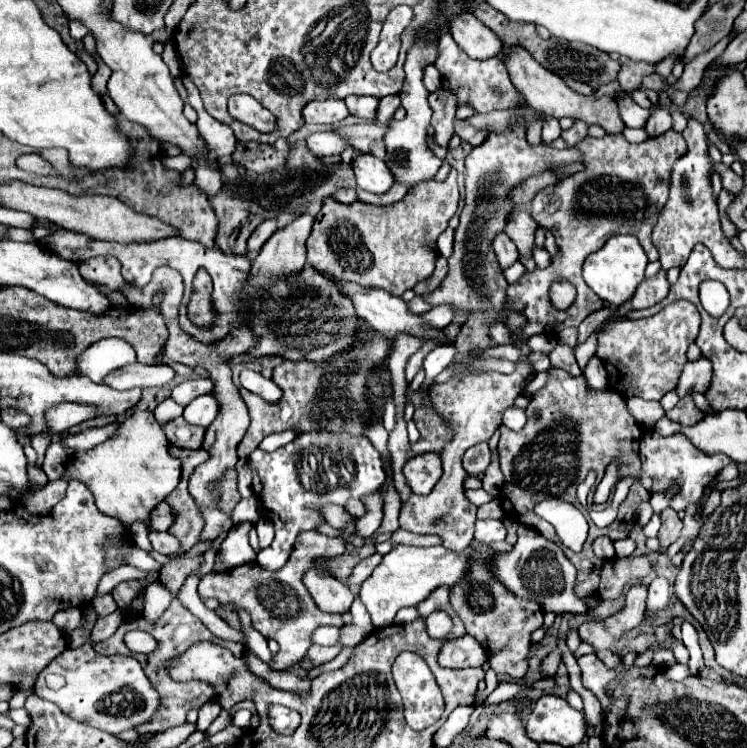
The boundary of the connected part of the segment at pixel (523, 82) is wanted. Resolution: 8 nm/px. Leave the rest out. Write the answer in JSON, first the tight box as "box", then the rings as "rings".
{"box":[502,46,624,134],"rings":[[[504,46],[504,54],[502,54],[502,60],[506,64],[506,70],[510,74],[510,80],[514,84],[514,88],[526,98],[528,106],[534,108],[540,116],[544,118],[572,118],[572,120],[582,120],[586,124],[596,124],[596,126],[602,126],[606,130],[606,134],[618,134],[624,130],[624,122],[620,126],[620,112],[618,112],[618,104],[616,100],[610,96],[602,96],[602,98],[596,98],[594,94],[592,96],[582,96],[574,90],[570,90],[564,80],[556,74],[552,74],[550,70],[546,70],[544,66],[540,66],[524,48],[514,48],[510,52],[508,46]]]}

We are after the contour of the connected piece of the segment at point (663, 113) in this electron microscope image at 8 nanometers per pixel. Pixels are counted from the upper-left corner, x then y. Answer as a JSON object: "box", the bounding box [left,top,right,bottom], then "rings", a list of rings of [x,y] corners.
{"box":[644,108,672,138],"rings":[[[656,108],[654,112],[652,112],[652,116],[650,116],[650,120],[646,122],[646,126],[644,126],[644,130],[646,130],[646,134],[648,134],[648,138],[656,138],[656,136],[660,136],[660,134],[664,134],[666,130],[670,130],[672,128],[672,118],[670,118],[670,112],[666,110],[666,108]]]}

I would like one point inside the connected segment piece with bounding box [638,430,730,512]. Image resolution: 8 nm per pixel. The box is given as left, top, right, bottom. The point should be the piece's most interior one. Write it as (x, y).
(667, 461)

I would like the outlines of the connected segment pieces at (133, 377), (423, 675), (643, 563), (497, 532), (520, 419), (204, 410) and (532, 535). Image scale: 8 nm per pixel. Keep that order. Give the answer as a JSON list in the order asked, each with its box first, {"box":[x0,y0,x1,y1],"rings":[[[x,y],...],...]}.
[{"box":[104,362,176,390],"rings":[[[140,362],[134,364],[126,364],[124,368],[118,368],[114,372],[110,372],[104,382],[106,386],[114,388],[114,390],[130,390],[130,388],[148,388],[148,386],[164,386],[168,384],[172,378],[176,376],[176,372],[166,366],[144,366]]]},{"box":[394,652,444,730],"rings":[[[404,652],[404,654],[400,654],[400,658],[396,658],[394,680],[396,680],[396,688],[402,696],[406,724],[412,730],[424,730],[424,728],[432,726],[436,720],[440,720],[440,716],[444,712],[444,698],[440,694],[440,688],[436,684],[434,674],[428,670],[428,664],[418,654]]]},{"box":[596,556,652,600],"rings":[[[628,556],[628,558],[614,558],[604,564],[600,574],[600,588],[596,596],[600,600],[614,600],[624,594],[624,586],[636,580],[644,580],[652,572],[650,556]]]},{"box":[474,520,506,542],"rings":[[[478,520],[476,522],[476,534],[474,538],[478,542],[500,542],[506,538],[506,528],[500,520]]]},{"box":[502,405,526,431],"rings":[[[516,405],[507,408],[502,416],[502,424],[514,431],[521,430],[526,424],[526,421],[525,410]]]},{"box":[184,394,220,428],"rings":[[[204,394],[204,396],[194,398],[184,408],[184,418],[192,424],[198,424],[198,426],[206,428],[206,424],[212,424],[212,420],[218,416],[218,412],[220,412],[218,400],[212,398],[210,394]]]},{"box":[490,524,588,614],"rings":[[[524,524],[518,526],[518,542],[514,550],[510,554],[498,552],[490,570],[518,598],[536,600],[544,612],[556,612],[556,614],[588,612],[588,606],[574,594],[574,580],[576,580],[574,564],[564,556],[564,552],[554,542],[542,538],[542,534],[536,534],[536,530],[532,530],[530,526]]]}]

